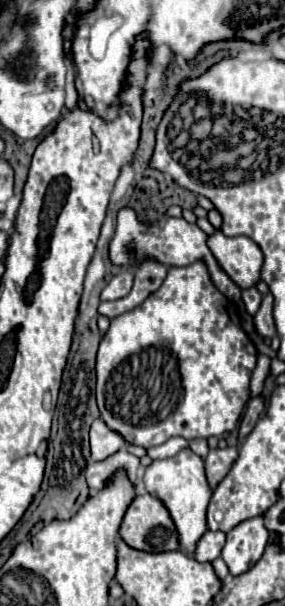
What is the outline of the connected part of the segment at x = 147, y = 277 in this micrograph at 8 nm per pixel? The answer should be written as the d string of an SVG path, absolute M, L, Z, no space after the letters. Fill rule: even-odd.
M145 259L139 267L137 267L137 273L135 273L135 283L133 283L133 289L127 297L123 299L117 299L117 301L105 301L99 305L99 313L113 319L121 313L127 313L135 307L139 307L151 293L155 293L165 275L167 275L167 265L155 261L155 259Z

